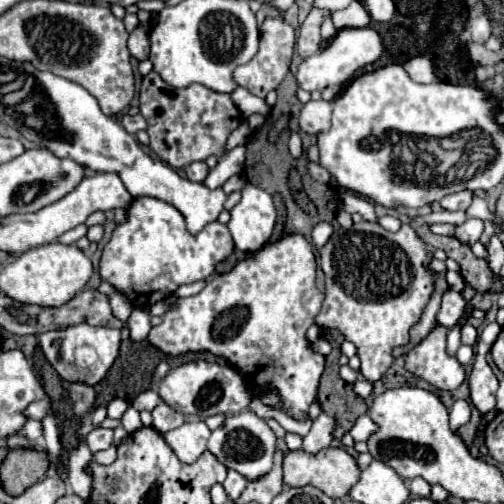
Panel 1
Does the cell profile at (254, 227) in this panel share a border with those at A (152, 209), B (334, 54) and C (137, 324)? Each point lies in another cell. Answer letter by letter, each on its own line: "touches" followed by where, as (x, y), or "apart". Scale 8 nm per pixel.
A: touches (231, 236)
B: apart
C: apart

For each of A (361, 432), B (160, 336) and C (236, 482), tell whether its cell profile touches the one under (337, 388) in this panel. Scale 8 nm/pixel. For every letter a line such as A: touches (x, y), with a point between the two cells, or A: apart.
A: touches (355, 420)
B: touches (319, 378)
C: apart

